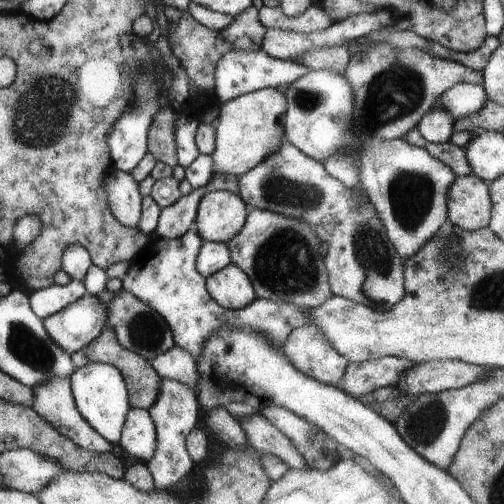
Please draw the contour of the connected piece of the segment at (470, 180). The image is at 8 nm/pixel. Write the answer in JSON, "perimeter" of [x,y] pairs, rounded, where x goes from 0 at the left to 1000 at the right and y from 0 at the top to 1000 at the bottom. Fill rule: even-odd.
{"perimeter":[[[940,343],[913,349],[889,389],[889,438],[901,448],[929,460],[970,448],[980,417],[970,359]]]}

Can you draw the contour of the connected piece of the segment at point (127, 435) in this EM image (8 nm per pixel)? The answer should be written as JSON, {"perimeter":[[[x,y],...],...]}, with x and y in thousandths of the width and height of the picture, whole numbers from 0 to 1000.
{"perimeter":[[[260,810],[252,817],[238,885],[258,905],[294,917],[315,889],[312,843],[296,812]]]}

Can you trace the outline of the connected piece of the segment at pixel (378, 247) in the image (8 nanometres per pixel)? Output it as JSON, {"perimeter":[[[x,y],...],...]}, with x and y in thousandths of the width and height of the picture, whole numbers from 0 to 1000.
{"perimeter":[[[567,266],[556,302],[548,302],[536,315],[524,317],[488,345],[476,347],[472,369],[476,369],[474,387],[498,415],[534,417],[619,446],[627,468],[651,484],[647,526],[663,583],[702,595],[710,603],[728,605],[730,611],[758,617],[774,615],[800,593],[806,583],[806,542],[802,540],[806,520],[778,484],[776,472],[768,464],[768,448],[760,444],[744,407],[710,369],[688,373],[679,359],[659,351],[641,323],[587,294],[567,274]]]}

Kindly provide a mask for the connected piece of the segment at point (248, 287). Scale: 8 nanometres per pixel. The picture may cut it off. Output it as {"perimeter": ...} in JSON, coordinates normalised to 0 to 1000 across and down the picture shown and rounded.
{"perimeter":[[[460,522],[411,548],[409,565],[419,587],[446,613],[490,609],[510,589],[498,550]]]}

